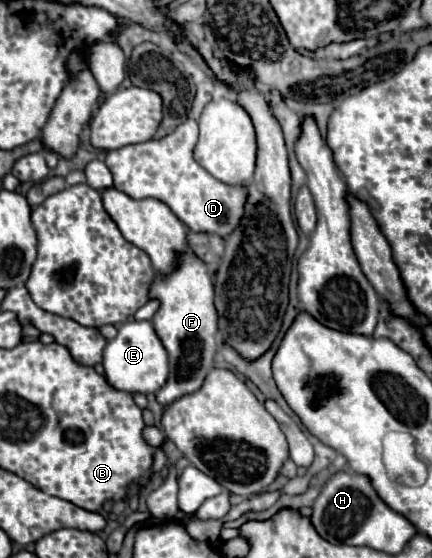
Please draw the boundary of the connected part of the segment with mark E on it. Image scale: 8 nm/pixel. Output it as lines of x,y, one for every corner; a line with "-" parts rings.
150,321
122,323
118,335
112,341
108,341
104,349
102,365
108,383
120,391
128,391
130,395
156,393
160,387
164,387
168,379
168,355

